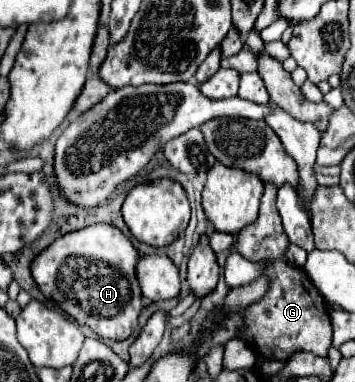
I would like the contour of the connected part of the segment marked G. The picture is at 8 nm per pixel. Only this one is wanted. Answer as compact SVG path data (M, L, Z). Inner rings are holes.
M265 183L259 217L255 223L243 227L237 233L237 251L249 261L263 263L263 277L269 279L267 293L243 309L243 333L237 333L237 337L249 347L257 347L257 355L269 361L287 361L295 351L301 349L319 357L327 357L327 351L332 346L333 329L325 299L319 295L319 291L315 291L315 285L311 279L307 279L305 271L291 265L285 257L289 239L283 231L279 211L275 209L275 195L277 187L273 183Z

